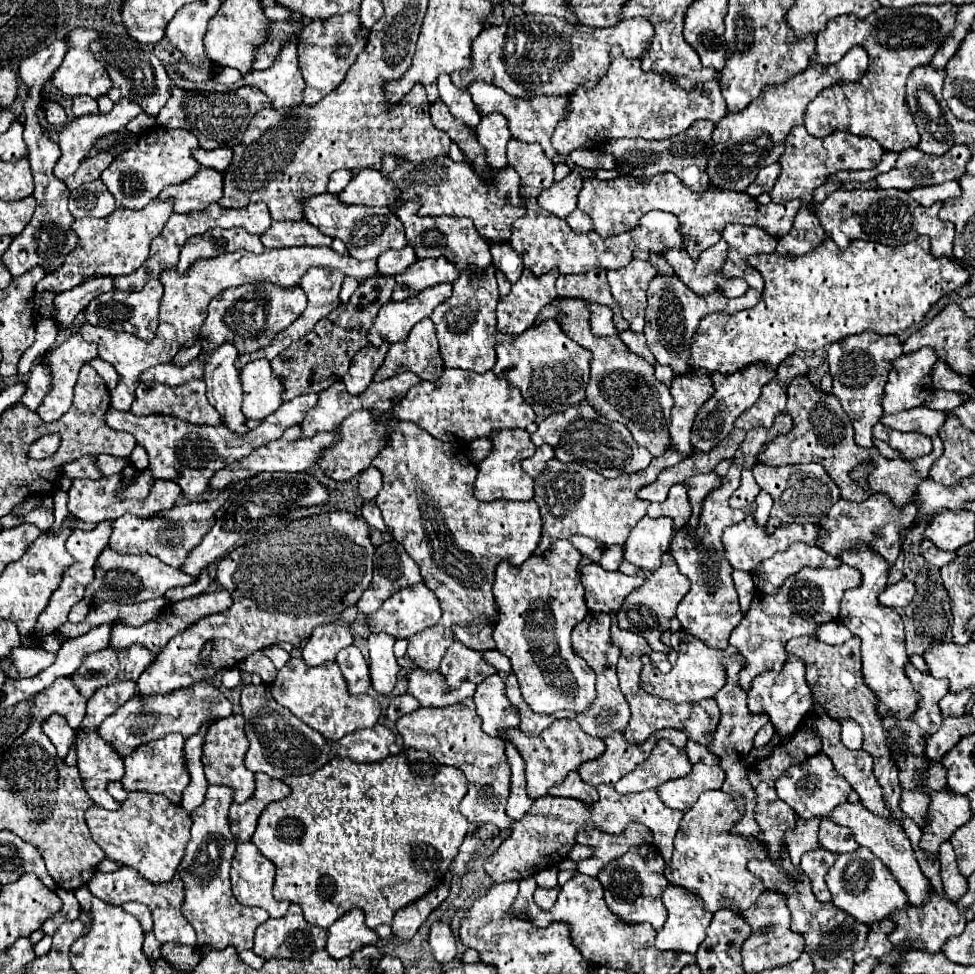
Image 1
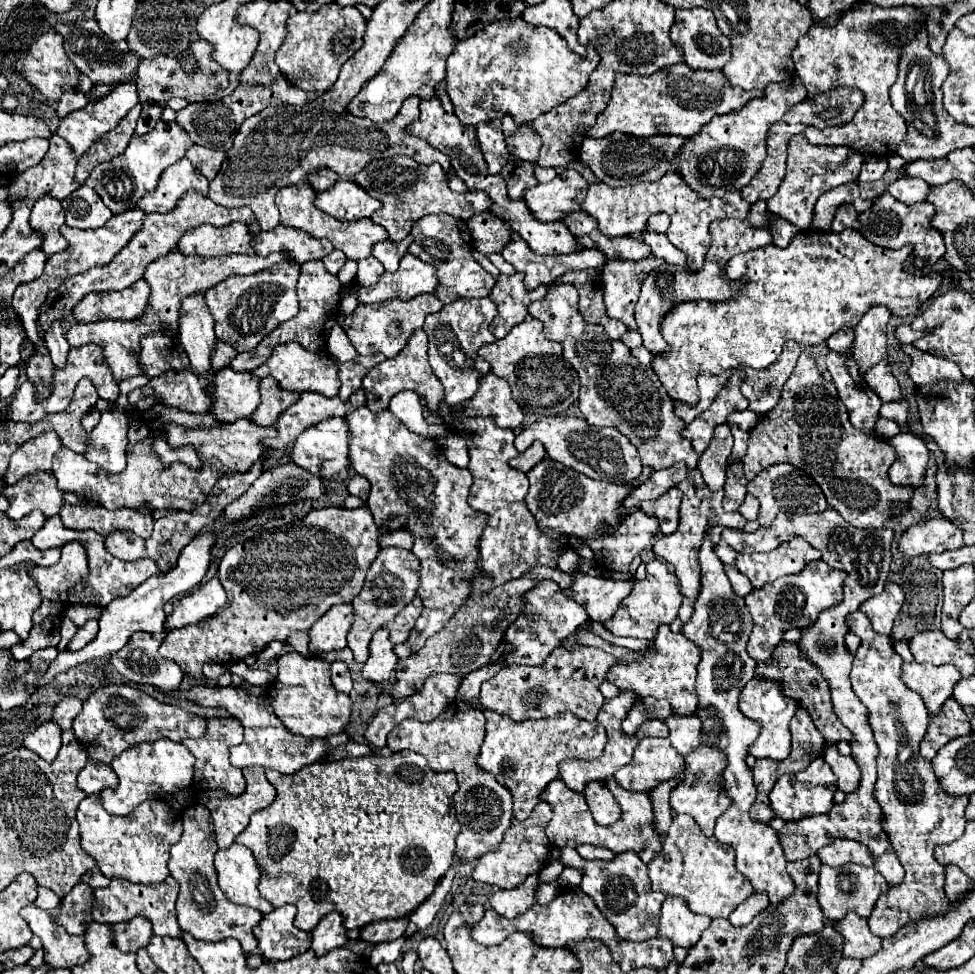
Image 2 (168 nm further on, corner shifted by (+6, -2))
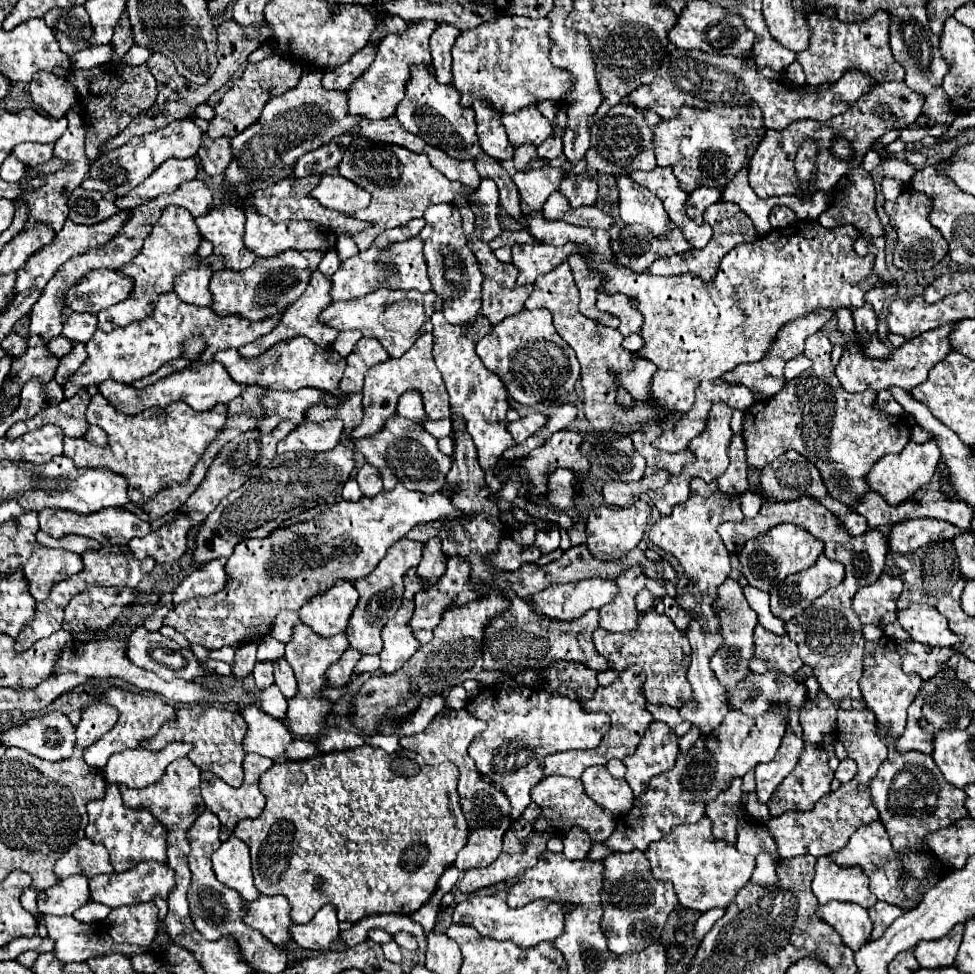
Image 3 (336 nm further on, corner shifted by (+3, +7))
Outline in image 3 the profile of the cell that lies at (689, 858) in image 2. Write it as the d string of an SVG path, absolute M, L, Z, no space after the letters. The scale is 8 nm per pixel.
M703 818L697 824L675 826L659 842L651 842L645 850L651 864L651 874L661 882L673 882L679 902L689 910L707 912L711 908L727 908L739 888L751 878L755 868L755 856L737 852L735 846L727 846L715 840L711 834L711 820Z

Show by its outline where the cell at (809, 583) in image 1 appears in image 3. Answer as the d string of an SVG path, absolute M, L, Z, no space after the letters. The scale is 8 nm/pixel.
M821 554L811 568L787 576L785 582L781 582L769 592L771 612L781 620L791 620L795 614L805 610L807 604L823 596L827 588L839 586L841 580L843 566Z

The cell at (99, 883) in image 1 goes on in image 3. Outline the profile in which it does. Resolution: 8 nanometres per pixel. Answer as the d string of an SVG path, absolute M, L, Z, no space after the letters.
M139 862L137 866L133 866L127 872L121 874L107 874L107 876L95 876L89 882L89 890L91 890L91 898L95 902L101 902L105 906L111 908L119 908L119 906L129 906L129 904L141 904L141 902L153 902L153 896L161 896L167 898L167 894L171 892L175 884L175 872L159 862Z

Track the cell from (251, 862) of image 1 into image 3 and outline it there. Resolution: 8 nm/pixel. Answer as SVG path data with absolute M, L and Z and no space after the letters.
M229 836L229 840L225 840L213 852L211 862L217 880L223 882L227 888L237 890L245 900L253 900L259 896L259 890L255 890L253 884L249 846L245 842Z

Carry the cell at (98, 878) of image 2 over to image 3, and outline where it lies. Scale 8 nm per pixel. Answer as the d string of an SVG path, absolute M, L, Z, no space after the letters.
M79 840L75 846L65 852L55 864L57 878L67 878L73 874L85 874L87 880L99 874L111 874L113 866L109 862L109 854L103 844L95 844L91 840Z

